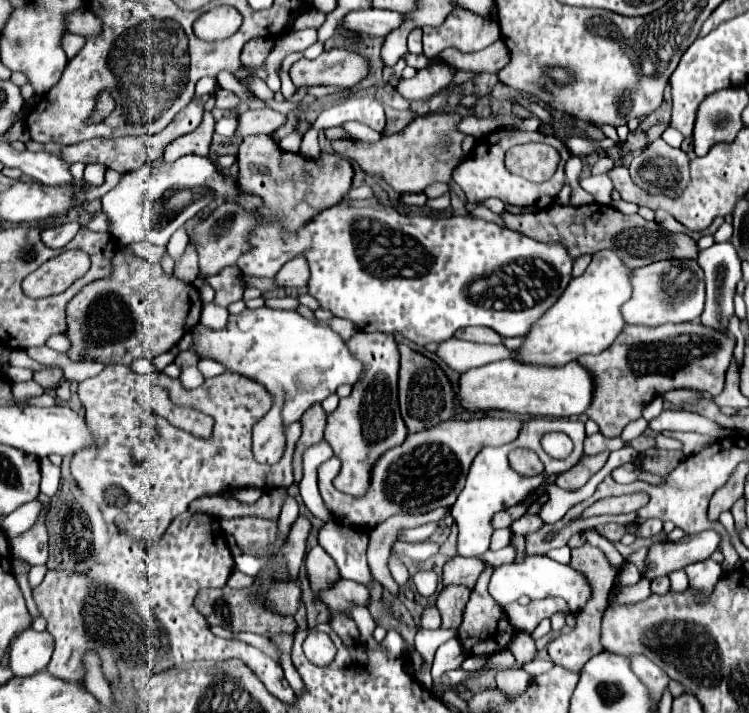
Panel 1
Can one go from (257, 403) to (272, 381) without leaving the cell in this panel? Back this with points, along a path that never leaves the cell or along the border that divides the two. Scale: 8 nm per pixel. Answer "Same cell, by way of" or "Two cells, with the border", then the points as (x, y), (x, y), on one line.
Two cells, with the border (227, 371), (241, 374), (258, 384), (262, 384), (270, 393), (270, 396), (272, 396), (270, 411), (252, 430), (252, 452), (255, 458)

